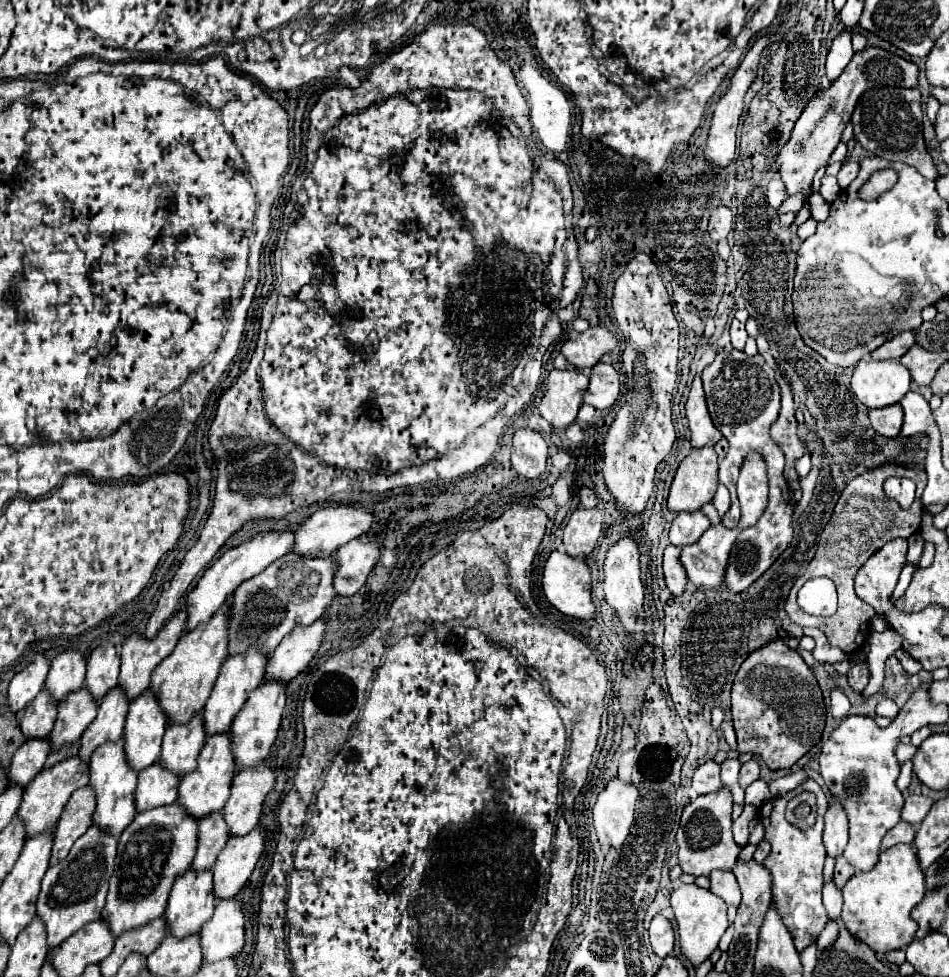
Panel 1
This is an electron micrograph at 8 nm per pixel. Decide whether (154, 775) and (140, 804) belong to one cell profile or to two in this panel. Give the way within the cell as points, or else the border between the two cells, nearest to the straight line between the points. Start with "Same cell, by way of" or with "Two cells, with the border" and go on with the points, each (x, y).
Same cell, by way of (154, 789), (142, 801)

